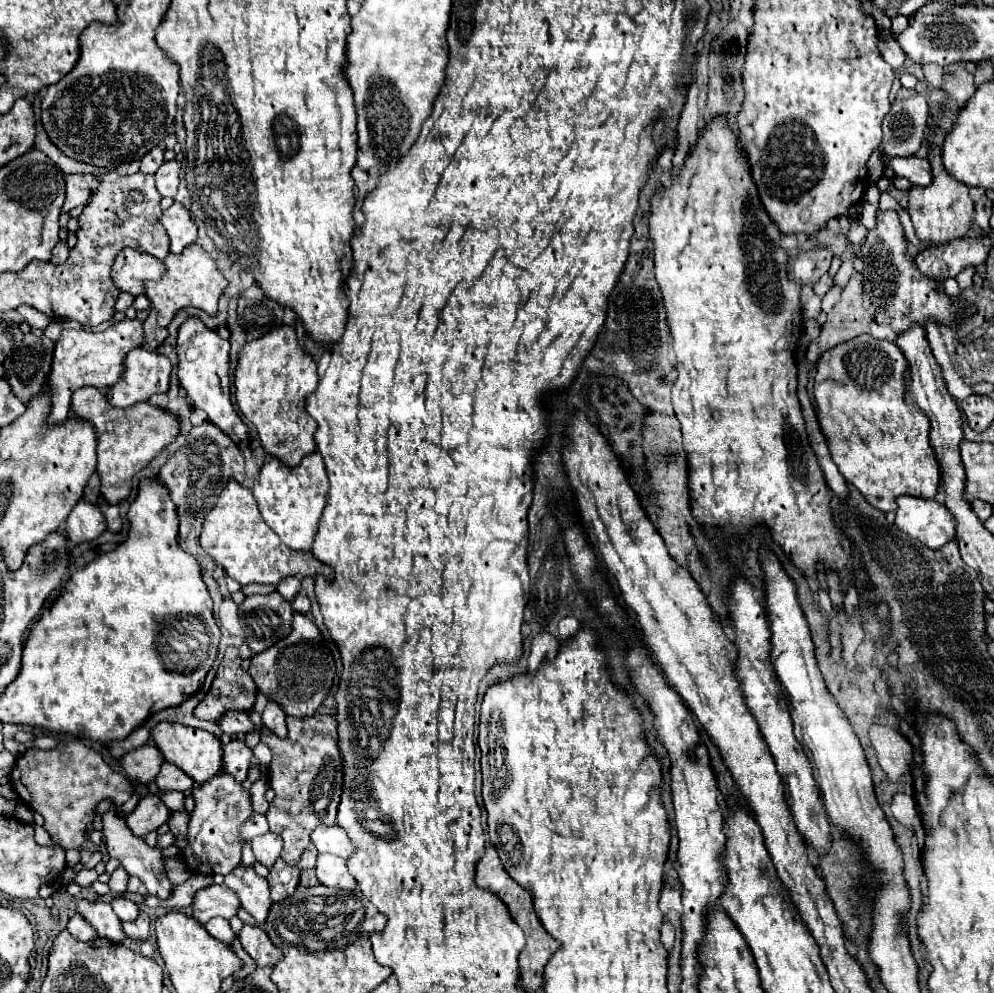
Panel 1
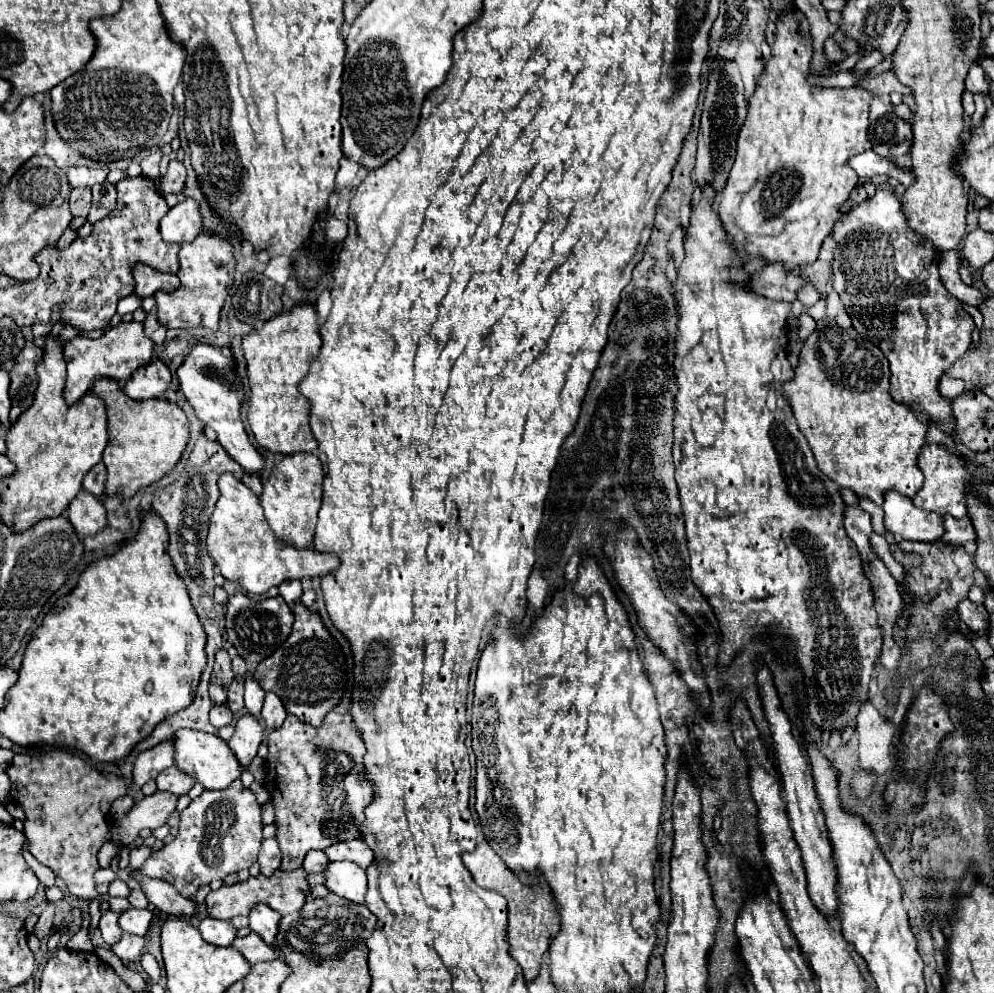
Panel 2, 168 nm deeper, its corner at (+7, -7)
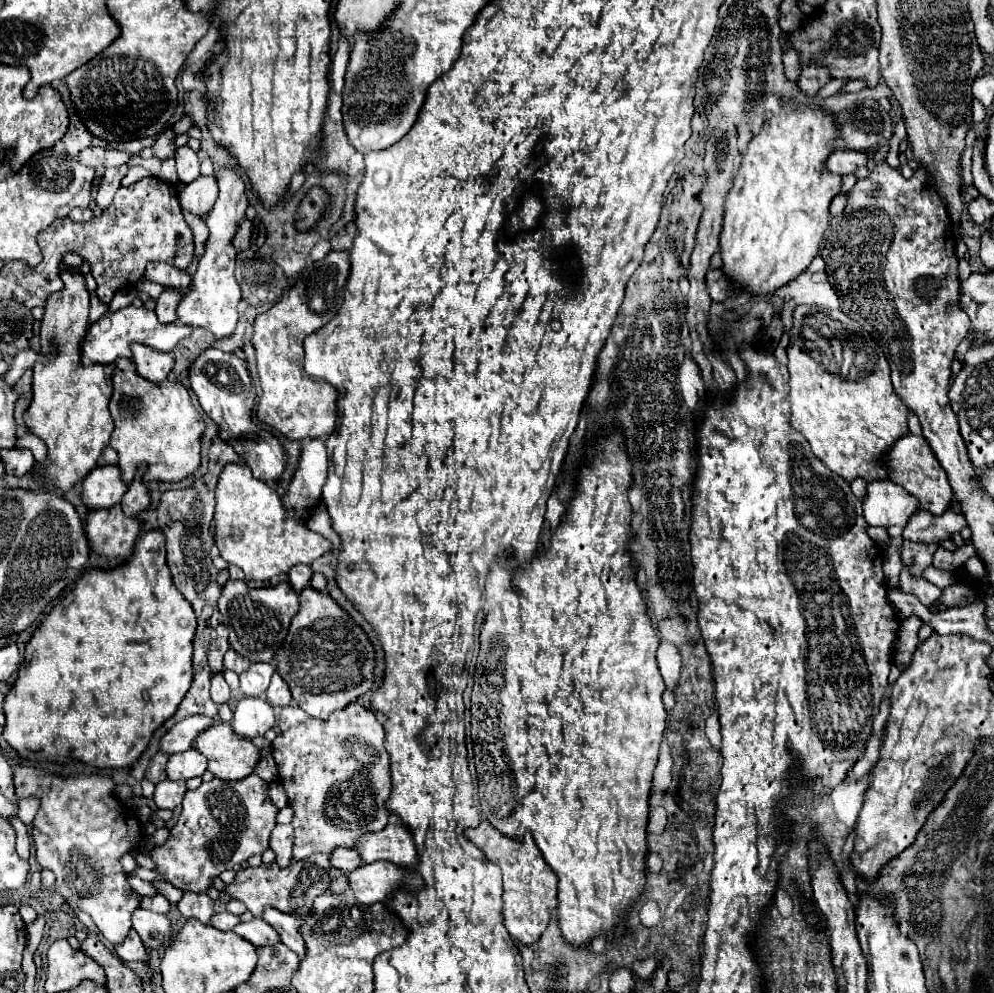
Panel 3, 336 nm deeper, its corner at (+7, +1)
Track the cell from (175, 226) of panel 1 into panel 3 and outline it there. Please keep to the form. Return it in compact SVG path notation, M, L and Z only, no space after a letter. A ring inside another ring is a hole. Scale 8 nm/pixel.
M213 175L209 177L197 177L185 189L179 193L179 205L183 211L189 211L197 217L203 217L209 213L217 199L217 181Z

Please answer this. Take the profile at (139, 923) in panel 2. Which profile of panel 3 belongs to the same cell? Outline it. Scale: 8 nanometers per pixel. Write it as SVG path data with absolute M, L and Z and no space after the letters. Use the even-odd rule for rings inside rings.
M139 907L133 913L133 929L149 949L159 949L167 939L171 941L171 925L167 915L159 915Z

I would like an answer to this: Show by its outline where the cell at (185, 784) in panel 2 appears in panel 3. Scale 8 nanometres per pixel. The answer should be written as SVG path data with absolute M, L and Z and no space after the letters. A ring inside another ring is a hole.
M189 749L179 755L171 755L165 767L167 779L171 781L187 781L191 777L201 777L205 769L207 769L207 761L195 749Z

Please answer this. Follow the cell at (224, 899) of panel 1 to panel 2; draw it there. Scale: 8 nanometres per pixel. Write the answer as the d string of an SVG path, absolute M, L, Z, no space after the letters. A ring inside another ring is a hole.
M305 869L275 871L271 877L265 877L265 875L249 877L247 881L241 881L235 885L223 885L217 891L211 891L207 895L207 913L213 919L233 919L237 915L249 915L253 905L265 903L271 909L279 911L281 915L287 915L301 909L301 905L305 905L307 895L309 895L309 881L307 881Z

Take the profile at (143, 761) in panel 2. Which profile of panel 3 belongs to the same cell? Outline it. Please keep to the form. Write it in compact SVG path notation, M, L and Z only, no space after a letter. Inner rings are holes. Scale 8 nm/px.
M185 717L183 721L175 723L159 741L159 751L167 755L175 755L181 751L191 749L193 739L211 725L207 717Z

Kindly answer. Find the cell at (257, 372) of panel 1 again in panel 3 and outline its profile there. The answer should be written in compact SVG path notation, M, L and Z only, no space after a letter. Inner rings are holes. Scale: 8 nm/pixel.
M329 253L325 259L313 263L311 271L289 289L279 303L267 313L257 315L253 347L257 357L257 373L263 395L257 405L257 419L281 431L287 439L321 439L325 441L335 429L337 391L325 383L309 377L303 369L303 339L313 329L329 323L341 307L341 293L349 275L347 253Z

